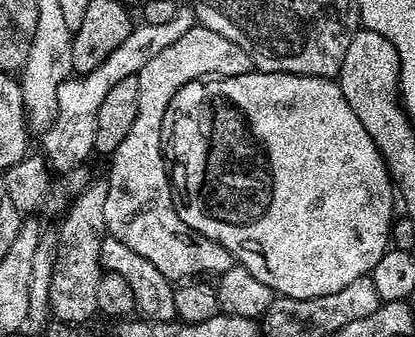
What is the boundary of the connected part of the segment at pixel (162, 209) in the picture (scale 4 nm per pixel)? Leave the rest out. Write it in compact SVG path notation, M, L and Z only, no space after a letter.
M196 24L163 52L156 53L136 74L139 80L139 116L135 116L127 137L111 156L110 162L113 163L107 173L109 187L103 216L108 237L127 244L131 252L139 252L139 256L150 262L164 278L193 280L205 276L201 274L219 276L235 264L227 248L183 224L175 208L171 170L161 140L167 104L171 104L175 92L189 82L212 77L230 78L250 73L253 69L251 56L243 52L239 44L231 44L227 36L219 36L219 32L211 32L211 28Z

